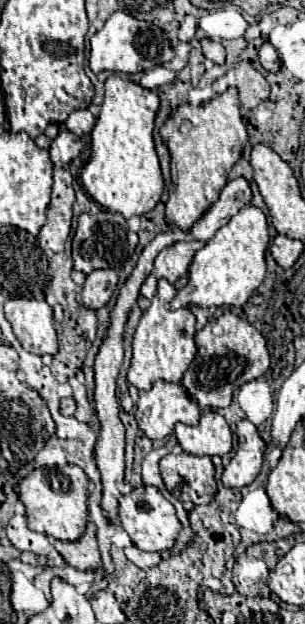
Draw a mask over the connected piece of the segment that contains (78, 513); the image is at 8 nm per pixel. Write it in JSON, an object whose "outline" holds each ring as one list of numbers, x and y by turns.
{"outline":[[78,466,36,468,18,484,18,496,26,506,28,528,62,542,76,542,88,524,88,476]]}

